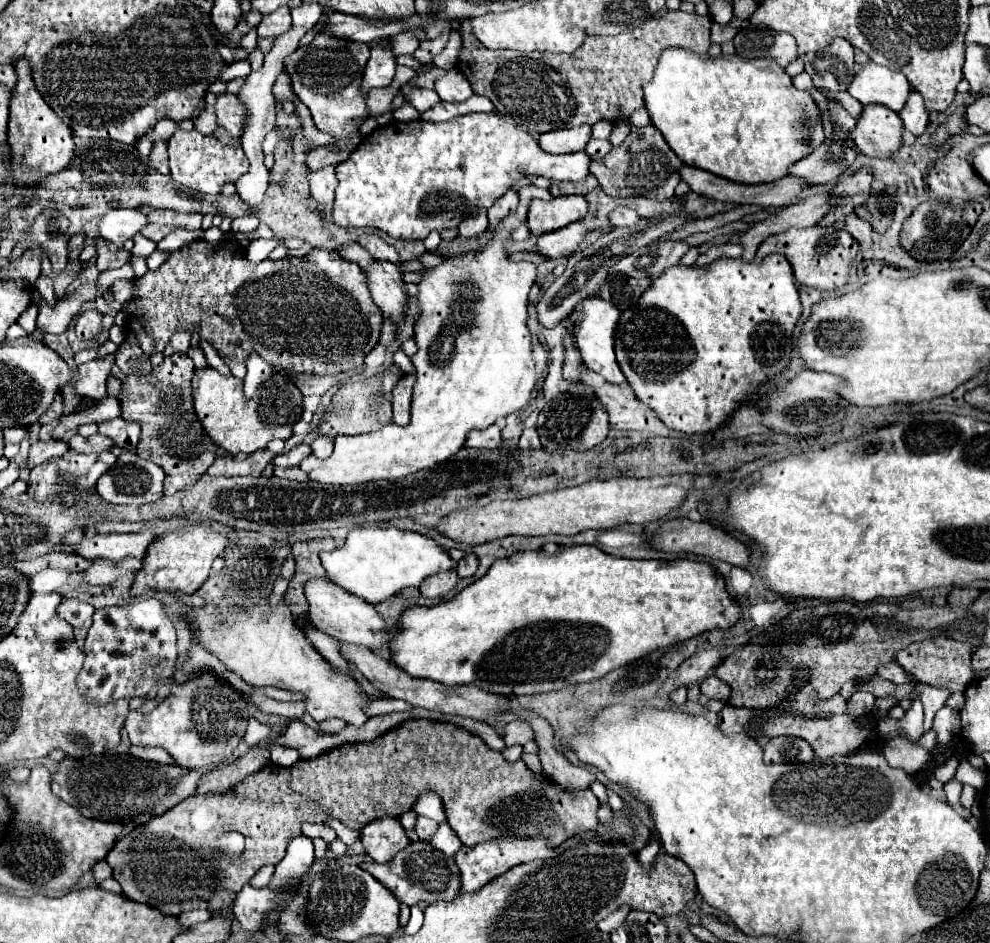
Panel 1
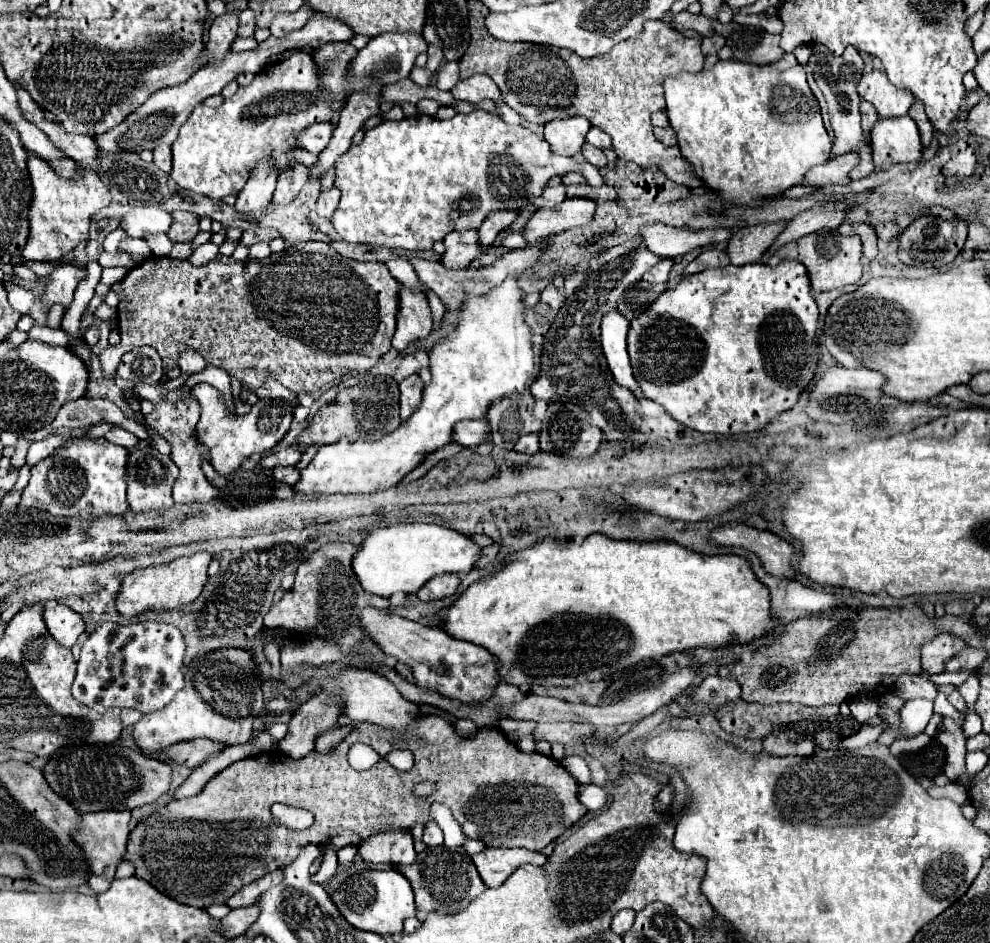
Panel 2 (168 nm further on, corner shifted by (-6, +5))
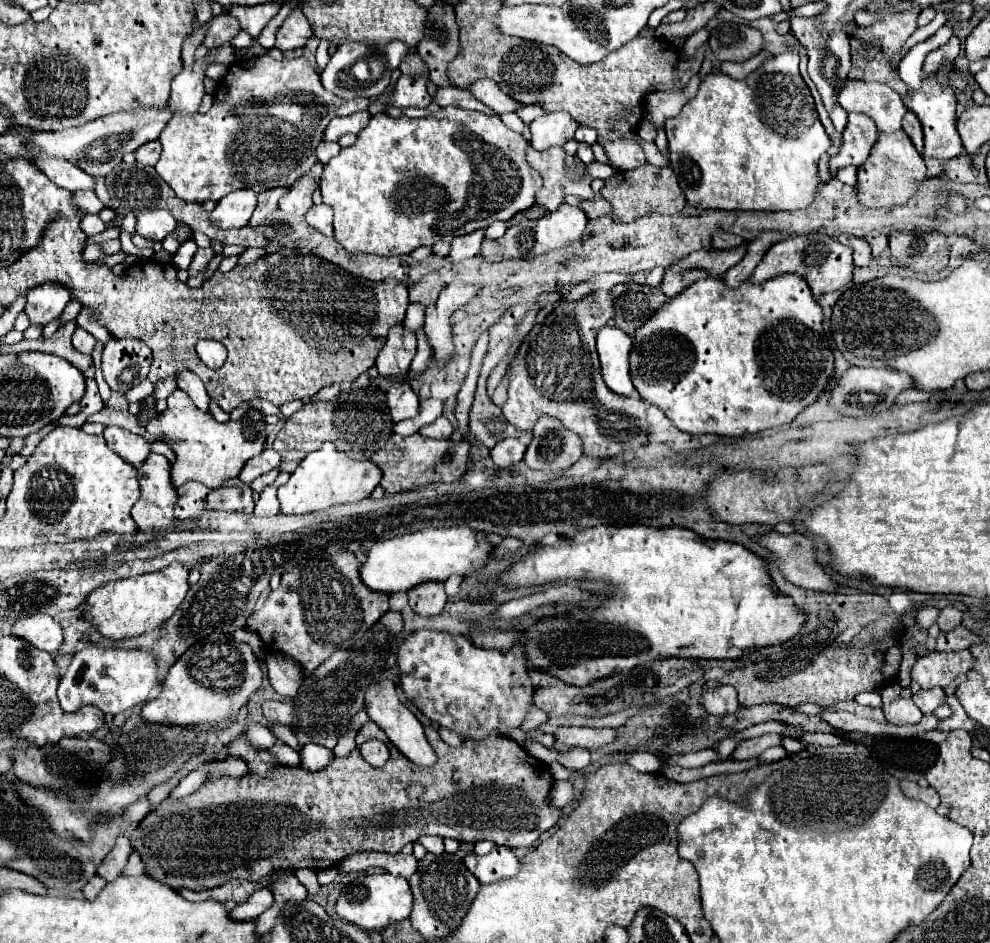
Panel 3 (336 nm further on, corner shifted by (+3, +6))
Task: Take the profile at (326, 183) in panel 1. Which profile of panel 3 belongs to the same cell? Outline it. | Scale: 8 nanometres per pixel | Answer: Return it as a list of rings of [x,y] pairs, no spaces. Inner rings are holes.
[[[325,203],[313,205],[307,211],[307,223],[323,235],[333,235],[333,209],[329,209],[329,205]]]

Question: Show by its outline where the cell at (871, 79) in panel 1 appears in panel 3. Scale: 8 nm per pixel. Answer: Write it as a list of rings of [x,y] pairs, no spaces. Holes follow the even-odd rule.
[[[849,79],[849,83],[839,93],[839,105],[845,111],[869,115],[877,129],[885,133],[901,129],[901,119],[907,113],[899,93],[883,83],[863,79]]]

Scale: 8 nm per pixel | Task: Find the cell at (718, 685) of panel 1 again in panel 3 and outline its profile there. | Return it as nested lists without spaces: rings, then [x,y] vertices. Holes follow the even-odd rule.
[[[717,685],[717,687],[707,687],[701,697],[699,697],[701,707],[711,713],[711,715],[727,715],[735,713],[739,703],[737,703],[737,691],[731,685]]]

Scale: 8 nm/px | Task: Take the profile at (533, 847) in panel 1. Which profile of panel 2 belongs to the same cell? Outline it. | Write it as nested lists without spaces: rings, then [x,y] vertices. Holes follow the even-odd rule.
[[[486,848],[484,852],[474,854],[472,860],[484,884],[488,888],[498,888],[518,866],[522,864],[542,866],[546,862],[546,856],[522,848]]]

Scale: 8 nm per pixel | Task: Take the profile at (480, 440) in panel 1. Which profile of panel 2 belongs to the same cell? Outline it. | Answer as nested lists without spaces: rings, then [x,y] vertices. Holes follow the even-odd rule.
[[[462,420],[454,426],[454,442],[462,446],[478,446],[488,434],[488,422],[482,420]]]

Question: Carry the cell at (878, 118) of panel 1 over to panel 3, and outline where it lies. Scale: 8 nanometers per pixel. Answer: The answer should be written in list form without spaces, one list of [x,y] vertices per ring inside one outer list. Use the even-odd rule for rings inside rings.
[[[903,129],[897,133],[879,133],[877,143],[871,149],[869,159],[857,171],[857,189],[859,199],[863,205],[871,207],[887,207],[905,203],[923,183],[925,179],[925,163],[923,157],[917,153],[909,135]]]

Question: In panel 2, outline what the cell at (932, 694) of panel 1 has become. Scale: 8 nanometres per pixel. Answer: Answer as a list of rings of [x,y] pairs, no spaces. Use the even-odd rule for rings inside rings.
[[[940,692],[938,698],[934,700],[934,712],[940,714],[940,716],[946,716],[946,718],[952,718],[956,724],[964,726],[964,714],[958,712],[958,710],[948,702],[948,698],[946,698],[942,692]]]

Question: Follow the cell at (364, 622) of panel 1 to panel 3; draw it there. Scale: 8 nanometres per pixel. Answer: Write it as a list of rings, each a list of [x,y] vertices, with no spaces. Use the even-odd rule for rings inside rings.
[[[419,629],[413,631],[397,647],[397,665],[401,677],[401,689],[405,697],[419,707],[423,715],[461,733],[467,739],[485,739],[489,735],[507,735],[507,731],[519,727],[533,703],[533,685],[525,667],[525,653],[521,645],[513,647],[509,653],[475,647],[467,637],[453,635],[445,631]]]

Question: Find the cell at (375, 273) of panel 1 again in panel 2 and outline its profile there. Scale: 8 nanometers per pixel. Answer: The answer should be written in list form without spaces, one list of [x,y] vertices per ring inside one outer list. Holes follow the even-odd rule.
[[[402,286],[398,326],[392,338],[392,346],[398,352],[404,352],[410,342],[426,338],[430,330],[432,330],[432,314],[428,300],[420,292],[412,292]]]

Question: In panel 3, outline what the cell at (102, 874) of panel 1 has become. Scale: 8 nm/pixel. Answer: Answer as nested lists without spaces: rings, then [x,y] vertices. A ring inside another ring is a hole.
[[[95,875],[85,887],[83,887],[83,895],[87,897],[87,899],[95,899],[97,897],[97,893],[103,889],[107,885],[107,881],[103,879],[103,877],[99,877],[99,875]]]

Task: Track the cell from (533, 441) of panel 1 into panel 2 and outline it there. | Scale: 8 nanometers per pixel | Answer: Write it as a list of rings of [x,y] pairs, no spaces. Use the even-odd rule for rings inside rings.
[[[526,434],[526,436],[520,436],[516,446],[514,446],[514,452],[520,452],[520,454],[534,454],[538,452],[538,434]]]

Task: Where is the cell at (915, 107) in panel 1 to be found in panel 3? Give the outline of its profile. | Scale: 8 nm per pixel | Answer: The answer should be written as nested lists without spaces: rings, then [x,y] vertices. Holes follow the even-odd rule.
[[[913,111],[905,113],[905,117],[903,117],[903,131],[911,137],[915,149],[919,153],[923,153],[923,129],[921,129],[919,119],[917,119],[917,115]]]

